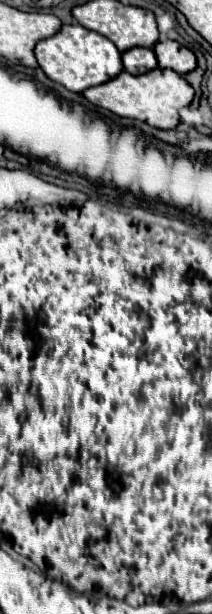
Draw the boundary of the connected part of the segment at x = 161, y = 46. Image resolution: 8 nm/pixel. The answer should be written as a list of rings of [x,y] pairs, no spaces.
[[[158,41],[154,47],[158,67],[172,69],[180,75],[192,71],[196,67],[196,57],[190,49],[182,47],[178,41]]]

